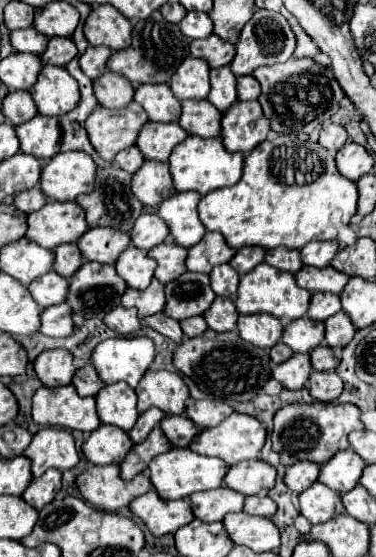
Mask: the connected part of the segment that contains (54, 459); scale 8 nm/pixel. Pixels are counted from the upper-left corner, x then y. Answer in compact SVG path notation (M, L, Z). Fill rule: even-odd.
M42 428L36 432L24 454L32 462L34 478L42 476L48 468L68 470L80 460L72 434L60 428Z

